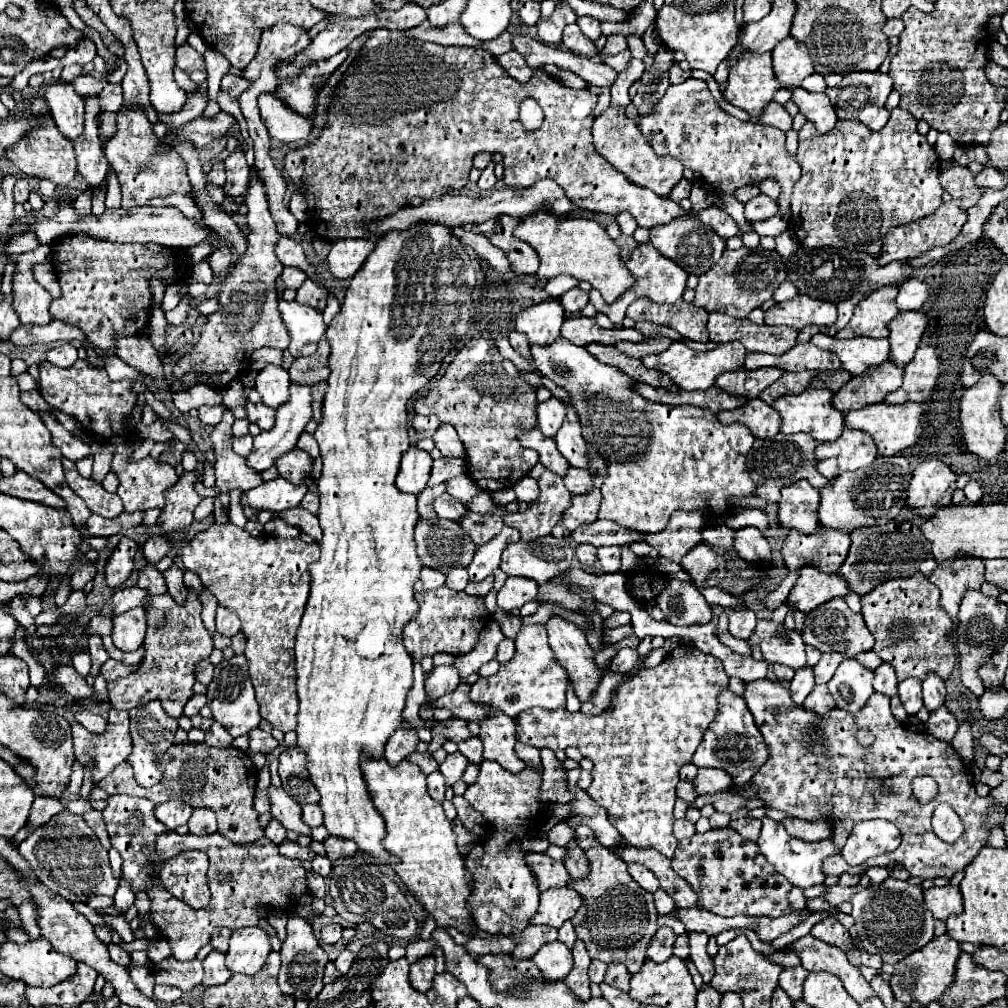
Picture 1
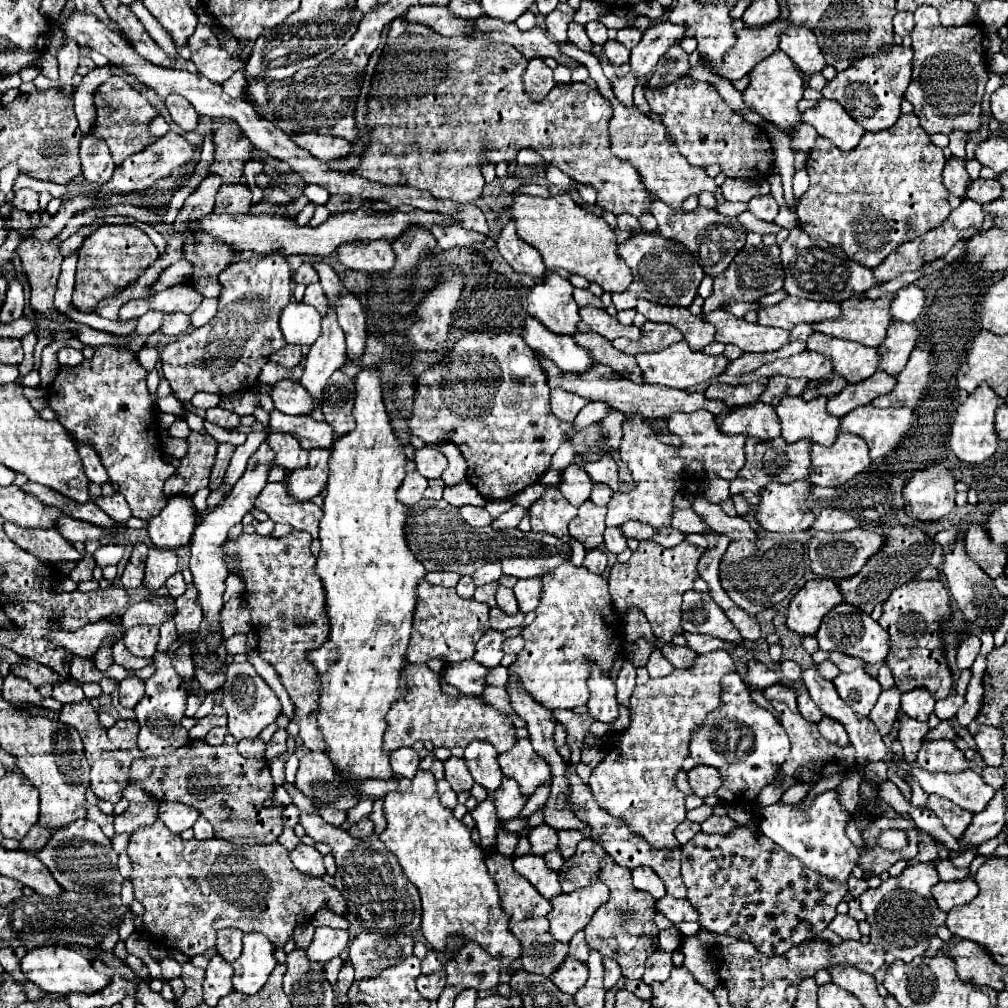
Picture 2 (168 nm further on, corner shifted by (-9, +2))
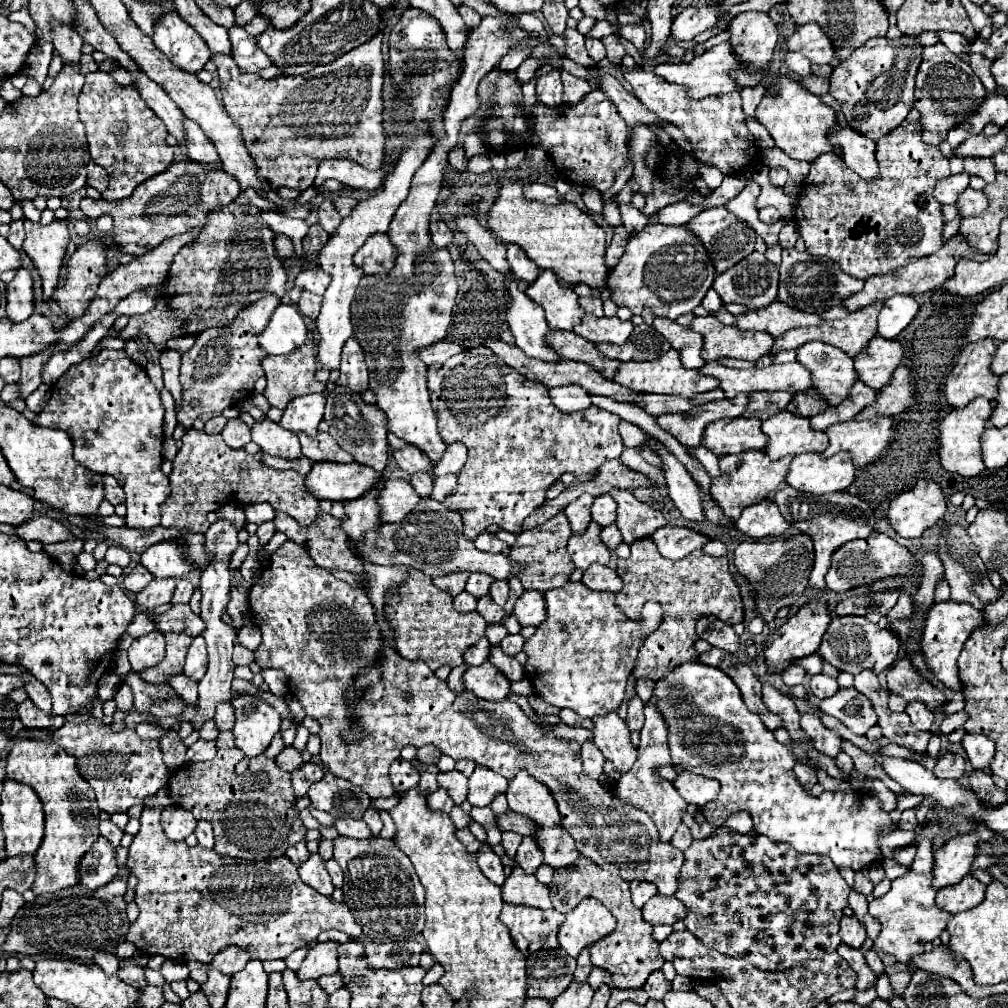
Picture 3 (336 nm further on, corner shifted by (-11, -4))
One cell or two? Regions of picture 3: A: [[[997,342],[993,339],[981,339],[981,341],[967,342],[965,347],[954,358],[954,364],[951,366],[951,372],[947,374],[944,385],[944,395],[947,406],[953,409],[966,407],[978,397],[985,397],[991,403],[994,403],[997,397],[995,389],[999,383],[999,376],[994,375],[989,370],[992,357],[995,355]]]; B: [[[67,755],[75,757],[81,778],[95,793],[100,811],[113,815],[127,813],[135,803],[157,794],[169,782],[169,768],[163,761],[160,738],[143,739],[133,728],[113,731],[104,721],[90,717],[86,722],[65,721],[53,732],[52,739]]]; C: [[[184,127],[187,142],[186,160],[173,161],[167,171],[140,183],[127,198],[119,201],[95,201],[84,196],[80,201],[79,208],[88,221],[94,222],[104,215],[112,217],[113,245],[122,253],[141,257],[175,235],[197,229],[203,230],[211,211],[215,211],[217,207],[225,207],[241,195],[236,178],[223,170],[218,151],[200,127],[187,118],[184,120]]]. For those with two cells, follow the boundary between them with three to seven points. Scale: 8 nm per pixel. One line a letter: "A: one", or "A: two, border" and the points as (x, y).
A: one
B: one
C: two, border (187, 159), (212, 167), (222, 168)

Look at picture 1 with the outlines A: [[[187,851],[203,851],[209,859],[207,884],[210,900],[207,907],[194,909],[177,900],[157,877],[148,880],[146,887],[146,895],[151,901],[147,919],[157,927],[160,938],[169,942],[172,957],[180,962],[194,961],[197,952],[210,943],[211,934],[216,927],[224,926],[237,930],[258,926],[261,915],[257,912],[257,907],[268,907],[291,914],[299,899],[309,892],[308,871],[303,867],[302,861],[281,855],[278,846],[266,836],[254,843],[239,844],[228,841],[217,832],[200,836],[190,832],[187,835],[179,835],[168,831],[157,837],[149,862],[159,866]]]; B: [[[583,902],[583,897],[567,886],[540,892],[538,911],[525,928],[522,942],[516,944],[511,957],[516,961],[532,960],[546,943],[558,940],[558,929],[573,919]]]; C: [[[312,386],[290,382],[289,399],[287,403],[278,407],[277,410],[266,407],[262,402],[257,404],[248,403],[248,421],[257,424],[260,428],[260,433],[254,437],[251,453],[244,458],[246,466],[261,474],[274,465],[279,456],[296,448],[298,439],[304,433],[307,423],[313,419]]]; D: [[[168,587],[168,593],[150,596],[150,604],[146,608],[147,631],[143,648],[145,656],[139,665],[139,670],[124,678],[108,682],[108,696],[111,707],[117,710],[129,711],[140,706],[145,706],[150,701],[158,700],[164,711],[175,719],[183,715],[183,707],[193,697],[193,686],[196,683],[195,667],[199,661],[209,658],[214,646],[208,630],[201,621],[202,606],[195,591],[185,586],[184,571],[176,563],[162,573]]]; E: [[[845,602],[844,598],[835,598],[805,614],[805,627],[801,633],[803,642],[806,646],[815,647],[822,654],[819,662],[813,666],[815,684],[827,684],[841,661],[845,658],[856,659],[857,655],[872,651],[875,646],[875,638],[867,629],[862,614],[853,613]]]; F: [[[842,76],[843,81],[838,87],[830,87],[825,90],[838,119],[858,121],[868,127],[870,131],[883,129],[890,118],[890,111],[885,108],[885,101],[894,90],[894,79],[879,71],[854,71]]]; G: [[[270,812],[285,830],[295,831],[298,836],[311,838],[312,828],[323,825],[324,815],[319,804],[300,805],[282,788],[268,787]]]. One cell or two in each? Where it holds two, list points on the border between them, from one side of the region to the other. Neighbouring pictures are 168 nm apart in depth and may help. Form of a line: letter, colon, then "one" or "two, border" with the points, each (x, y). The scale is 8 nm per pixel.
A: one
B: two, border (530, 924), (544, 924), (553, 926), (557, 930)
C: two, border (276, 410), (272, 428), (260, 430)
D: two, border (189, 589), (186, 600), (181, 605), (168, 592)
E: two, border (821, 653), (836, 651), (846, 657)
F: one
G: two, border (302, 805), (301, 818), (312, 827)

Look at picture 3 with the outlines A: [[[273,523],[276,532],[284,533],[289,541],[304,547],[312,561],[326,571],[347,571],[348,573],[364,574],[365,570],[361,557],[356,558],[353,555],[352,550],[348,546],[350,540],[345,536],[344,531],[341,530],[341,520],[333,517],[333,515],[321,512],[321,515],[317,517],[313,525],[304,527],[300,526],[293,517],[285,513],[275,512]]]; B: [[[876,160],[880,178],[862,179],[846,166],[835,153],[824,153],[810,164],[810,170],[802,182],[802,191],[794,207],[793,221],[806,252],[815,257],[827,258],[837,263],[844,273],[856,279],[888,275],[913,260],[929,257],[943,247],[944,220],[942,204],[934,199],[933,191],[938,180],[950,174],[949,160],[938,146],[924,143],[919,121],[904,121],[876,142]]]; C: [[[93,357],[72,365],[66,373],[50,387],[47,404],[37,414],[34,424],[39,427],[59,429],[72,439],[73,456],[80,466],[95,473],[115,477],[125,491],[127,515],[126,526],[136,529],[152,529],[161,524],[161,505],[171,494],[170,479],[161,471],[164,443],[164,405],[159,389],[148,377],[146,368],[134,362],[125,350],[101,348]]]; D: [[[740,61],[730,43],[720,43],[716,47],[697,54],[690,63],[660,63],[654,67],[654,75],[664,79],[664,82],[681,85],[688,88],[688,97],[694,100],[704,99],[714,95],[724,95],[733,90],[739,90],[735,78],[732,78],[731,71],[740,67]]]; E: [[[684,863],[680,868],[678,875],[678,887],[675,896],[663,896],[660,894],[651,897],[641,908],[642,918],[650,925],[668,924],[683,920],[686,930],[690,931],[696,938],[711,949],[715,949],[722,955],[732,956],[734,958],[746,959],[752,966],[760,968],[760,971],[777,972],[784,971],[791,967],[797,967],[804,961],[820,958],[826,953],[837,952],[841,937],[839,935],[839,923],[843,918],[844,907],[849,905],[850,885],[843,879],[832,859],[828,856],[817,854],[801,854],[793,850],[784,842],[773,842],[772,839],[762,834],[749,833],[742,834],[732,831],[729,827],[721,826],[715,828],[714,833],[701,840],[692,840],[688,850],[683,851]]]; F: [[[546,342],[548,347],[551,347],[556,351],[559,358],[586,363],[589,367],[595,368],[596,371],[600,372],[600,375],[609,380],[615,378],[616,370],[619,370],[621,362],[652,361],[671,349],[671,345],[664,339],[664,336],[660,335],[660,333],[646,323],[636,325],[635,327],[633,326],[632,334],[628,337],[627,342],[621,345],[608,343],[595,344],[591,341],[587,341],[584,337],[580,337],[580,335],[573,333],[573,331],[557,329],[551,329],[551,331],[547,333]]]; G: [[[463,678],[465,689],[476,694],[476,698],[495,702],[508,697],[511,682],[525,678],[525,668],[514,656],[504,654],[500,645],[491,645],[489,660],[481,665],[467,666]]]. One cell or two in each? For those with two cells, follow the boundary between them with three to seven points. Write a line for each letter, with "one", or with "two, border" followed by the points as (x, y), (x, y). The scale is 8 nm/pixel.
A: one
B: one
C: one
D: one
E: two, border (674, 896), (685, 909), (683, 919)
F: two, border (596, 344), (595, 347), (601, 354), (617, 359), (620, 362)
G: two, border (489, 659), (499, 670), (510, 682)

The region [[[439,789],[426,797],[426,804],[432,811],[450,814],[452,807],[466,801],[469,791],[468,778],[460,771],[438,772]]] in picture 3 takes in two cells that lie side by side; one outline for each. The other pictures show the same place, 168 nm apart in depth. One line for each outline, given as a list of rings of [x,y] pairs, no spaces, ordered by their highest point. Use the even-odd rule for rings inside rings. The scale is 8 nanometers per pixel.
[[[455,770],[438,772],[437,780],[439,788],[446,790],[446,793],[452,798],[454,806],[460,806],[466,801],[469,783],[468,778],[463,773]]]
[[[441,788],[426,797],[426,804],[430,810],[445,814],[450,814],[452,807],[455,807],[452,798]]]

